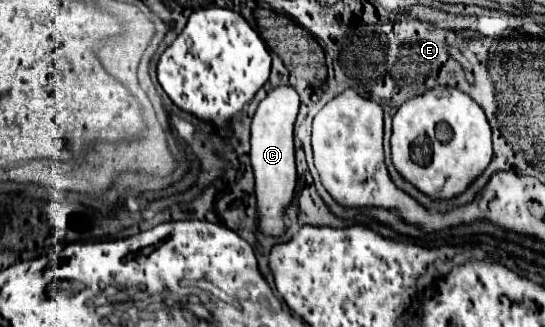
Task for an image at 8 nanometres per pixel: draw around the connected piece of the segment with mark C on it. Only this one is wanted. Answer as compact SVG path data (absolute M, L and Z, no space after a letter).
M292 85L274 87L266 99L260 101L252 117L252 169L256 177L256 197L258 197L258 215L260 229L268 235L280 235L286 225L282 221L284 209L292 201L296 187L296 163L294 163L294 141L292 129L300 109L300 95Z

